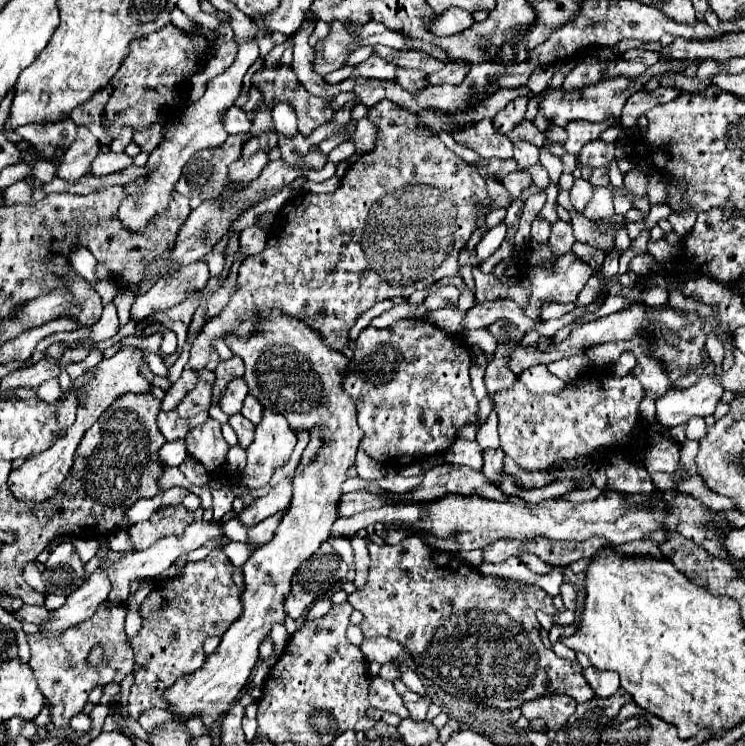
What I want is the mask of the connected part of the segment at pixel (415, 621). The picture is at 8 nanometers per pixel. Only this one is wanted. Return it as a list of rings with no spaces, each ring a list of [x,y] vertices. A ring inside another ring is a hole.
[[[411,536],[411,538],[405,538],[401,540],[399,544],[391,546],[391,544],[375,544],[371,542],[369,544],[369,554],[371,554],[371,568],[369,568],[369,576],[367,576],[367,584],[363,586],[363,590],[355,590],[353,594],[349,594],[349,604],[353,608],[357,608],[359,612],[363,612],[363,622],[361,622],[361,632],[365,638],[377,638],[377,636],[385,636],[385,638],[391,638],[395,642],[399,642],[411,656],[413,656],[413,662],[419,670],[419,674],[423,674],[431,684],[443,688],[445,692],[457,696],[457,698],[465,698],[465,700],[473,700],[481,706],[489,706],[489,708],[497,708],[497,710],[511,710],[515,706],[521,706],[523,702],[527,700],[533,700],[533,698],[541,698],[541,696],[549,696],[549,694],[567,694],[571,698],[575,698],[575,702],[589,702],[595,698],[595,692],[591,690],[591,686],[587,684],[587,680],[583,678],[581,674],[581,666],[577,660],[563,660],[559,658],[553,650],[547,650],[539,638],[539,630],[541,630],[541,624],[537,622],[537,616],[535,612],[537,610],[545,611],[548,614],[555,614],[557,612],[555,606],[553,606],[553,598],[547,596],[545,590],[541,590],[539,586],[525,586],[525,590],[509,590],[509,588],[501,588],[497,584],[497,576],[483,576],[479,570],[475,570],[473,566],[469,566],[467,562],[463,562],[459,558],[459,554],[451,554],[451,552],[441,552],[441,550],[433,550],[431,546],[427,546],[419,536]]]

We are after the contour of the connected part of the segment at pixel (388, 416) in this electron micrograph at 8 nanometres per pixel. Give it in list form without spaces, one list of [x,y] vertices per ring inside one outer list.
[[[397,320],[381,330],[367,326],[355,342],[353,358],[343,374],[343,390],[355,400],[357,422],[363,430],[359,448],[375,462],[395,468],[407,466],[419,458],[443,454],[453,444],[461,426],[479,422],[479,406],[471,390],[469,368],[471,356],[467,346],[463,342],[453,342],[453,336],[427,320]]]

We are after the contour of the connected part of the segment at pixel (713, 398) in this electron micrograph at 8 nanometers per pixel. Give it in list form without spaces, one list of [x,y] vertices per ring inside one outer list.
[[[701,376],[695,386],[683,390],[671,386],[665,394],[655,398],[655,420],[667,428],[675,428],[693,416],[711,416],[723,392],[715,376]]]

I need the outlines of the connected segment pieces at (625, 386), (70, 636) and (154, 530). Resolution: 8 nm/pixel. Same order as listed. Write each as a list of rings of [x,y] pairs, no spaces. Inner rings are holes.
[[[587,370],[581,378],[567,384],[565,390],[559,394],[541,394],[535,396],[527,392],[527,388],[519,382],[515,382],[507,390],[499,390],[493,396],[493,402],[497,406],[499,422],[499,436],[501,436],[501,448],[507,456],[515,460],[517,466],[523,470],[539,470],[547,468],[547,464],[555,464],[555,460],[575,458],[575,456],[591,456],[591,454],[607,454],[613,450],[613,446],[625,446],[625,442],[637,442],[637,414],[639,414],[639,402],[643,398],[643,388],[639,380],[635,380],[631,374],[617,378],[609,370]]]
[[[107,600],[99,604],[95,616],[85,620],[83,624],[67,630],[59,640],[43,640],[39,634],[29,634],[27,642],[31,646],[31,660],[29,666],[35,674],[39,690],[51,702],[51,714],[55,726],[67,726],[71,716],[79,714],[87,702],[87,696],[93,688],[105,686],[111,682],[121,682],[133,670],[133,656],[127,648],[127,634],[125,634],[125,604],[109,604]],[[101,646],[103,660],[97,666],[89,666],[87,658],[89,652]]]
[[[169,505],[159,508],[149,520],[137,522],[129,536],[135,544],[135,550],[149,548],[155,540],[163,536],[181,536],[184,529],[194,522],[193,512],[187,511],[183,506]]]

